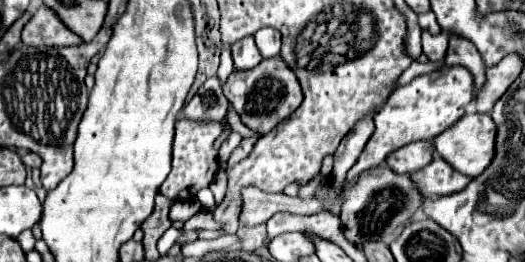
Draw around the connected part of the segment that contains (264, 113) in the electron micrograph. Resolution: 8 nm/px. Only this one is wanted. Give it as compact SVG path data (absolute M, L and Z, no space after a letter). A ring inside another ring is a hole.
M279 56L263 60L251 70L235 70L223 84L223 94L231 102L233 110L241 116L241 122L257 134L267 134L269 130L273 130L277 124L289 118L303 102L299 80Z

